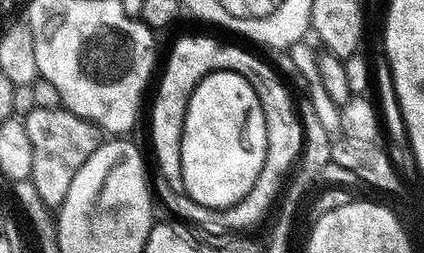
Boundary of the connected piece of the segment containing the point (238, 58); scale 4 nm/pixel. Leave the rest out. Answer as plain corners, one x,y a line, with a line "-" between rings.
180,36
177,38
176,41
172,44
172,49
168,52
168,61
164,64
164,73
159,76
158,79
155,81
154,84
154,91
151,93
150,96
150,104
152,100
152,113
148,116
148,136
152,139
152,156
156,159
156,168
155,171
158,173
159,176
166,180
168,186
177,187
182,185
182,158
180,157
180,143
182,142
182,130
184,129
184,123
186,122
186,106
190,102
190,94
194,94
194,90
198,86
198,82
202,82
202,78
206,78
208,73
210,72
237,72
238,74
242,74
246,78
246,82
250,82
250,86
256,84
256,88
260,88
260,95
258,98
260,99
260,105
262,106
262,114
266,118
266,130
269,128
296,128
296,122
300,119
300,115
297,112
297,101
295,99
292,100
292,96
288,93
289,85
285,83
282,79
280,72
276,70
272,66
271,63
267,59
259,60
258,57
255,56
252,52
247,52
244,48
239,48
236,44
223,44
220,40
215,40
212,36

